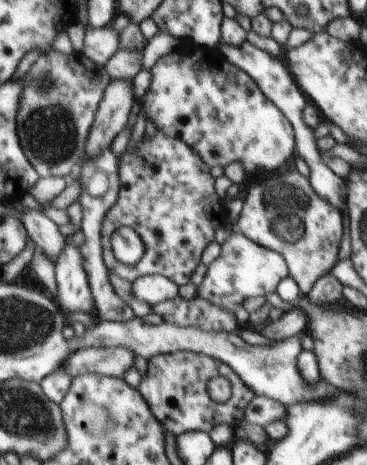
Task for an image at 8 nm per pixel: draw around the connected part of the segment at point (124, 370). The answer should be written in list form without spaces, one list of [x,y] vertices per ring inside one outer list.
[[[88,347],[79,349],[60,369],[68,371],[68,374],[74,378],[86,373],[98,373],[109,377],[124,378],[134,367],[134,356],[136,353],[126,347]]]

